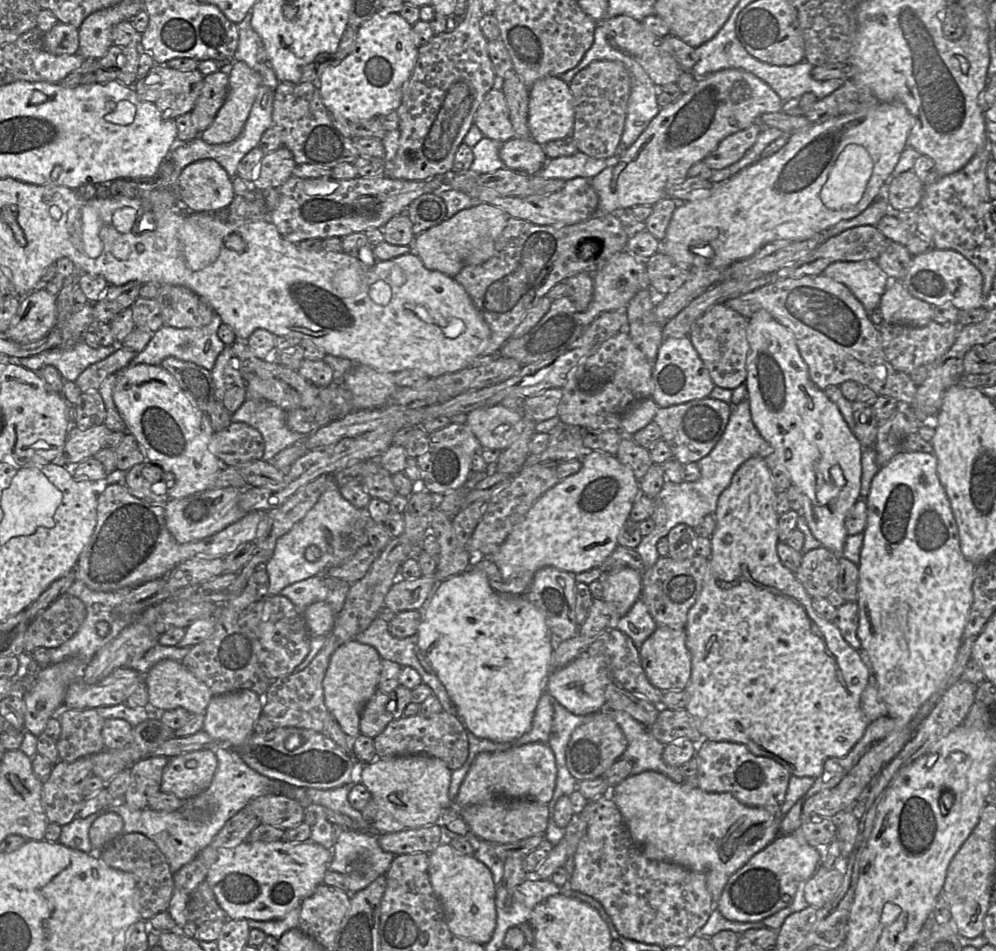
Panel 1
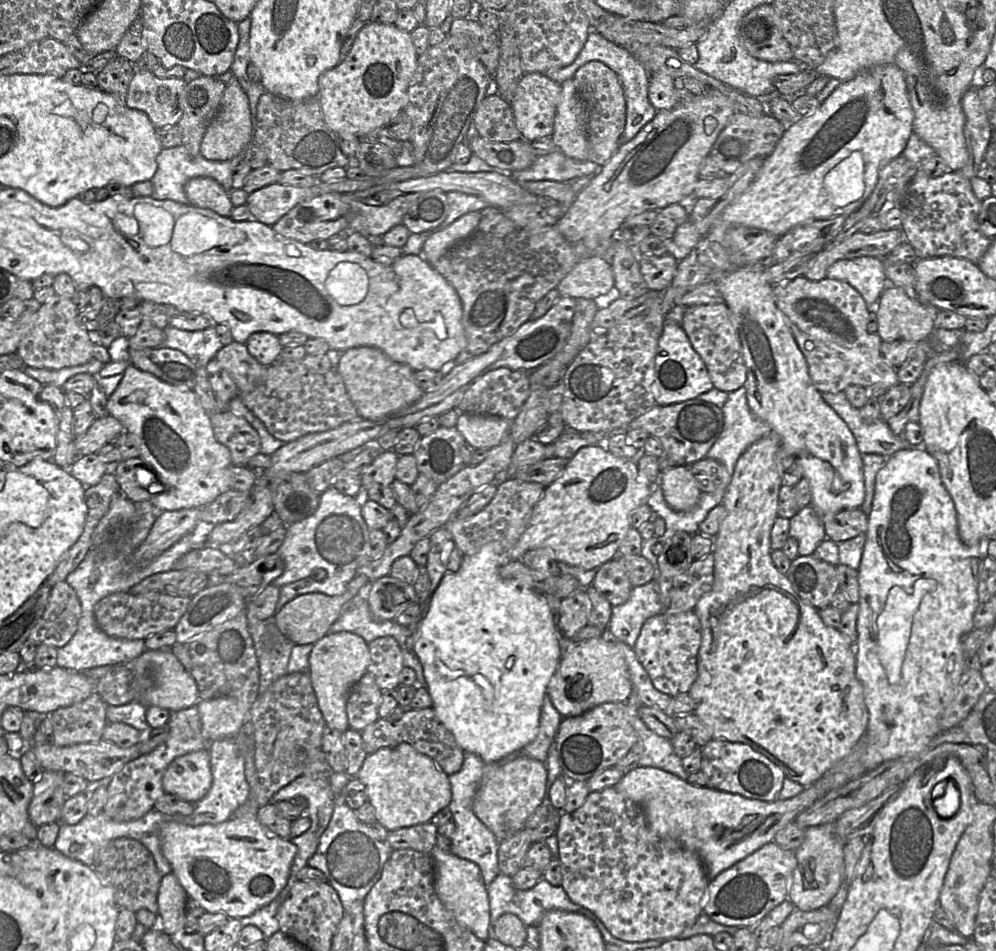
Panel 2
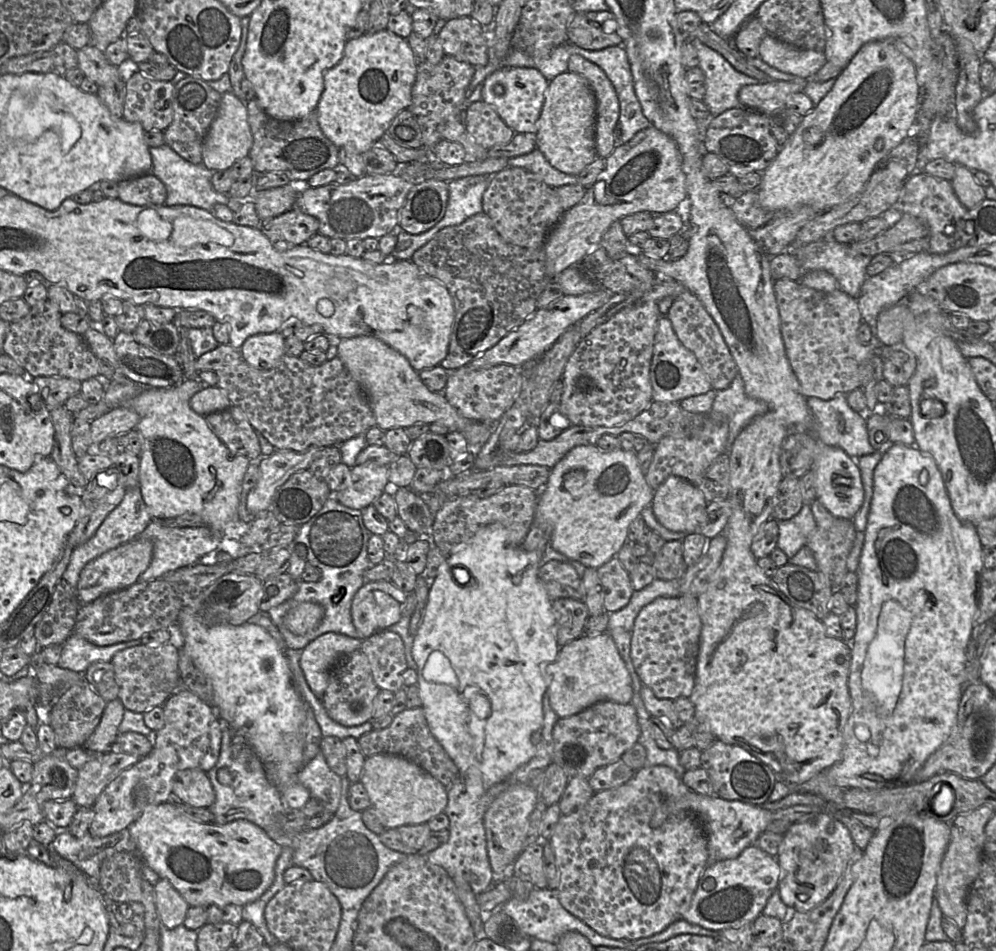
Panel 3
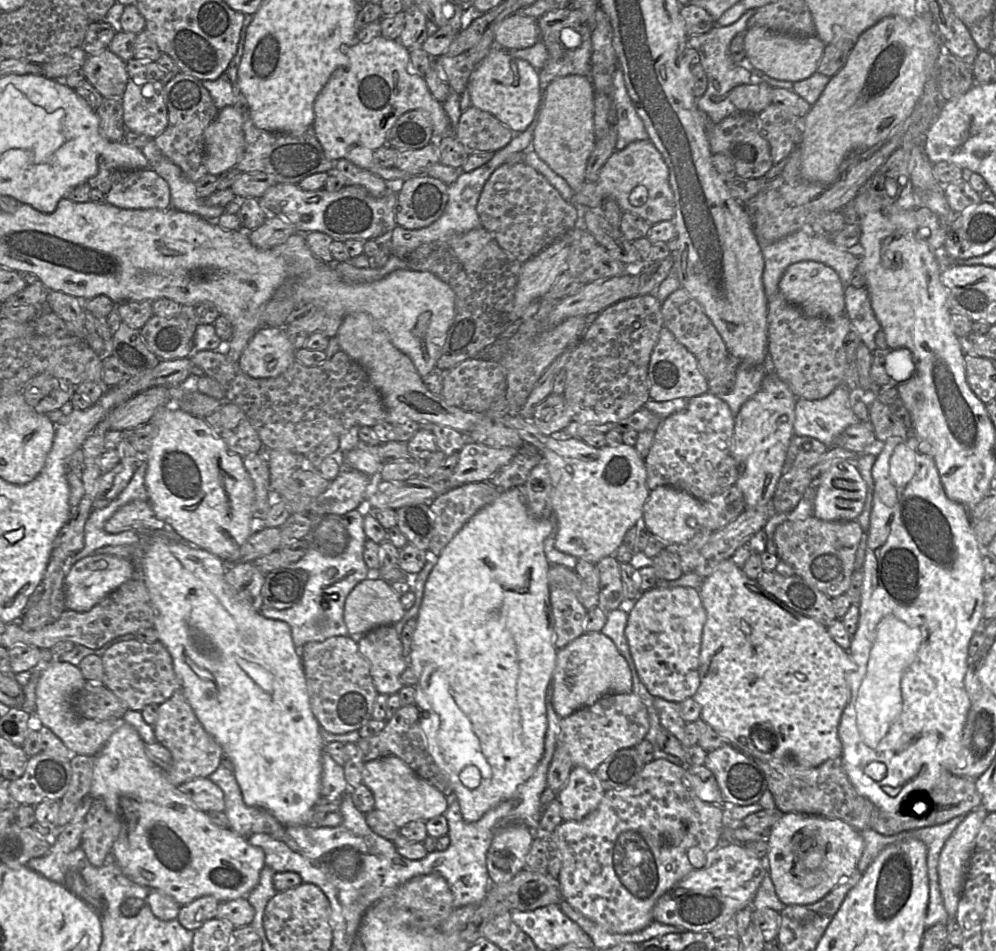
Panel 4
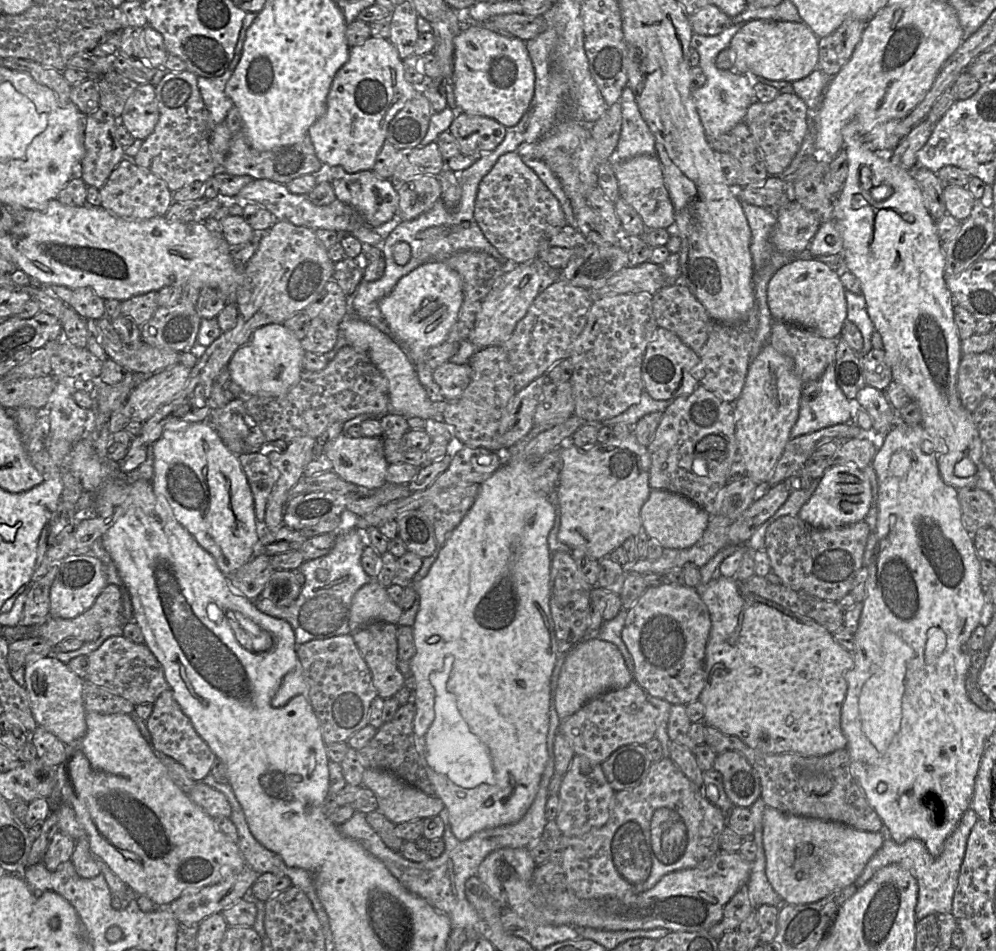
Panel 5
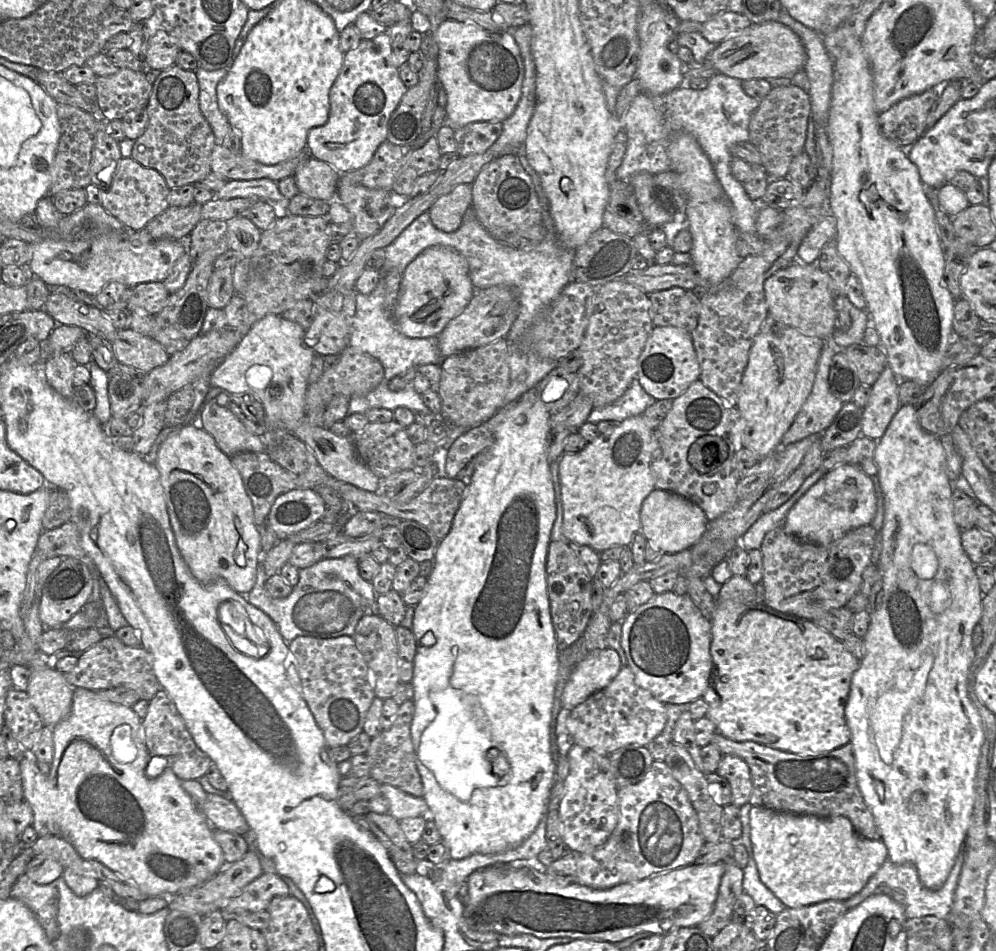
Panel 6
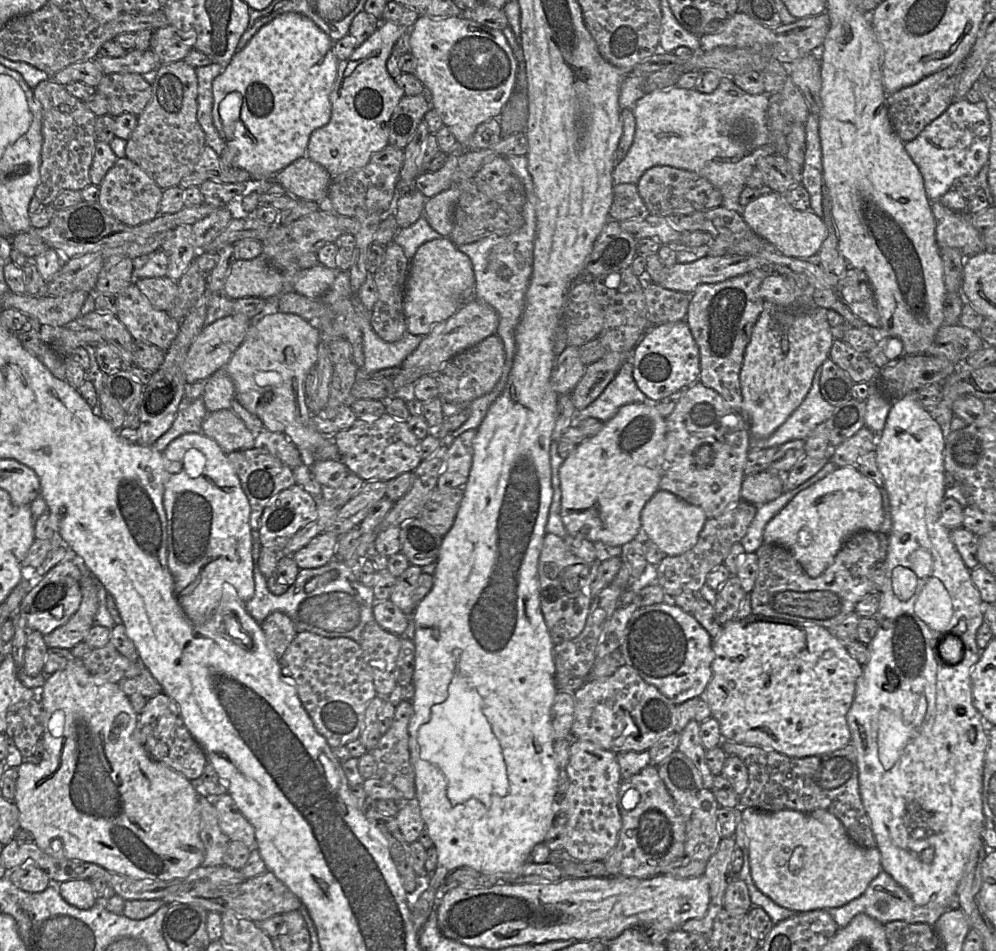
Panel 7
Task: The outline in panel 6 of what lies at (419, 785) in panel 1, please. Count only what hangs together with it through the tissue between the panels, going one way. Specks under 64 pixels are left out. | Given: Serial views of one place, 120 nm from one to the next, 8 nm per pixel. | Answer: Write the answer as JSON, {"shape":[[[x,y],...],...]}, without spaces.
{"shape":[[[381,784],[381,795],[389,801],[389,814],[398,821],[405,818],[428,816],[428,806],[421,797],[413,797],[398,788]]]}

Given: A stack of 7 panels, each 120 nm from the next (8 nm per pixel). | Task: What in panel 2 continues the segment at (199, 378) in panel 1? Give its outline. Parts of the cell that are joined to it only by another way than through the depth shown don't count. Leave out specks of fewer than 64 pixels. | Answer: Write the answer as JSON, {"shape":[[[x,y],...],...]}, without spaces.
{"shape":[[[164,347],[141,350],[124,349],[132,366],[149,372],[166,383],[186,386],[194,390],[197,367],[181,351]]]}

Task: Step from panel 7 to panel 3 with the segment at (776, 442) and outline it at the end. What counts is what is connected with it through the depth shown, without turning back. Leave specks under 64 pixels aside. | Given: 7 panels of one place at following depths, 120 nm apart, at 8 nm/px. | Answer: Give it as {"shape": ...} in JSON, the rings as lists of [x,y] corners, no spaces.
{"shape":[[[841,393],[833,399],[822,400],[817,397],[808,397],[807,405],[812,416],[812,434],[821,442],[843,449],[852,458],[868,455],[877,450],[870,444],[865,414],[854,411],[847,400],[847,395]]]}

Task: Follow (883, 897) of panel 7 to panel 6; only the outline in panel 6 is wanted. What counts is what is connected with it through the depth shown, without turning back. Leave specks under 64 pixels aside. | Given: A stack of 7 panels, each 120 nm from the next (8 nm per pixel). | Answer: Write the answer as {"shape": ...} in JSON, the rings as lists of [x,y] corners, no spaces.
{"shape":[[[962,849],[947,880],[939,890],[934,891],[929,890],[922,885],[917,870],[912,864],[895,864],[887,859],[880,867],[880,869],[868,880],[868,882],[861,889],[861,891],[859,891],[857,894],[855,894],[848,900],[842,902],[844,902],[846,910],[849,910],[856,907],[872,895],[885,894],[891,897],[903,907],[907,919],[928,915],[944,919],[952,910],[954,895],[958,885],[963,863],[964,852]]]}

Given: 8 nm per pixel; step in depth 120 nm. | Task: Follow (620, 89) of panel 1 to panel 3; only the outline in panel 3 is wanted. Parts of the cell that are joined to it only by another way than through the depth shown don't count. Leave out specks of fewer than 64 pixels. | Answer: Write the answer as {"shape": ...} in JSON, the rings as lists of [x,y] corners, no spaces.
{"shape":[[[579,54],[568,60],[568,72],[585,77],[597,99],[595,145],[598,157],[607,158],[616,148],[615,127],[619,121],[620,106],[615,88],[605,72]]]}

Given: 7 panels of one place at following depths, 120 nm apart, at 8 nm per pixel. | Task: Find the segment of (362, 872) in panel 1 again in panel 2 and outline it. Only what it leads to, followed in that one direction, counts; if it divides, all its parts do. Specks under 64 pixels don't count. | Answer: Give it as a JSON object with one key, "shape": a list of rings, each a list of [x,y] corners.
{"shape":[[[343,790],[336,796],[332,818],[320,837],[314,855],[308,860],[308,866],[326,875],[328,883],[337,891],[344,911],[347,911],[354,902],[365,900],[380,879],[384,865],[393,851],[393,848],[376,837],[376,833],[367,824],[358,819],[346,804]]]}

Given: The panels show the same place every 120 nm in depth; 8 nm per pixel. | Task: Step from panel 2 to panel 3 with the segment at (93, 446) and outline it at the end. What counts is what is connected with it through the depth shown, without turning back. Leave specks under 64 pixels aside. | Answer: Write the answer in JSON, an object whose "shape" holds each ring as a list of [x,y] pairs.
{"shape":[[[116,407],[91,422],[91,440],[94,447],[107,438],[135,429],[140,417],[136,411],[127,407]]]}

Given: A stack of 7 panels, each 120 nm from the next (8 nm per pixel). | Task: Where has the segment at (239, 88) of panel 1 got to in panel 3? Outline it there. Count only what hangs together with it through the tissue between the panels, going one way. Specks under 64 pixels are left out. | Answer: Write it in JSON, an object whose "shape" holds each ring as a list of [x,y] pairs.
{"shape":[[[232,91],[222,94],[216,117],[210,125],[202,147],[202,163],[214,171],[231,168],[237,161],[249,155],[253,137],[248,124],[247,105]]]}

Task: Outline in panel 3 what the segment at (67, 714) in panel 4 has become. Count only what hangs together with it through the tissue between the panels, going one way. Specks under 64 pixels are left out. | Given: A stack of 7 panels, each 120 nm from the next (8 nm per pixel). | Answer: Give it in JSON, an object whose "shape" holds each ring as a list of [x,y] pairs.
{"shape":[[[116,699],[108,701],[100,723],[84,743],[83,747],[94,752],[111,752],[116,750],[115,741],[119,734],[119,725],[124,716],[125,707]]]}

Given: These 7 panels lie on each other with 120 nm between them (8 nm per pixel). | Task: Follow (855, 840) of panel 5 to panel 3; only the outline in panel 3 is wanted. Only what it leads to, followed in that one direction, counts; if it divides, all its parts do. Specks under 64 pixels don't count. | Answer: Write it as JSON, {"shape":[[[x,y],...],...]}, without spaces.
{"shape":[[[828,814],[792,823],[783,836],[776,856],[780,866],[777,890],[791,911],[806,912],[820,905],[834,891],[856,845],[848,828]]]}

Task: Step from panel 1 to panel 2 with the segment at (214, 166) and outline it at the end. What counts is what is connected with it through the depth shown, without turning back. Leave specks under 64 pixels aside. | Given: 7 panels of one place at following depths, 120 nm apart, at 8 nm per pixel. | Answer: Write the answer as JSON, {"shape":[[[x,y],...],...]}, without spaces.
{"shape":[[[191,178],[186,182],[184,189],[192,205],[210,209],[224,217],[229,217],[234,208],[229,192],[213,178]]]}

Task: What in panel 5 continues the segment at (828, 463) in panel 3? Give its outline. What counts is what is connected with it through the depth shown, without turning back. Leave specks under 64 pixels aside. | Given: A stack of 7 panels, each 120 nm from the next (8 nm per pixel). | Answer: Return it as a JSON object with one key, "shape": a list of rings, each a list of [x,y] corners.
{"shape":[[[835,465],[824,473],[797,517],[817,528],[838,528],[863,521],[871,507],[871,500],[871,485],[861,470],[851,465]]]}

